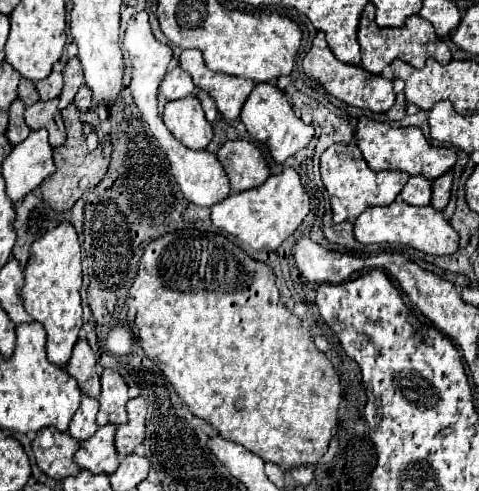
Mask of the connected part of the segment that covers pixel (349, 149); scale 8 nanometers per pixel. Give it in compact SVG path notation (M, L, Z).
M355 143L349 145L331 145L321 155L321 179L325 183L325 189L331 197L331 211L333 221L349 221L359 217L369 207L389 205L405 187L405 181L409 179L409 173L393 173L393 171L369 171L367 163L361 157L361 151Z

